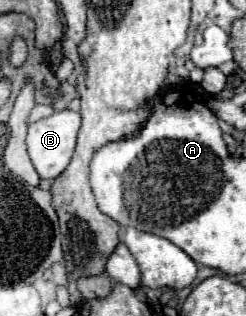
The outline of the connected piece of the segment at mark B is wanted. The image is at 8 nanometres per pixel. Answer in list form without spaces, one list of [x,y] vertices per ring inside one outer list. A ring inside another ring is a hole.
[[[70,109],[56,111],[56,113],[36,121],[28,127],[26,147],[28,147],[28,155],[32,159],[32,165],[34,165],[36,173],[40,175],[40,179],[52,181],[68,167],[68,163],[72,159],[72,153],[74,153],[78,129],[80,129],[80,113],[70,111]]]

